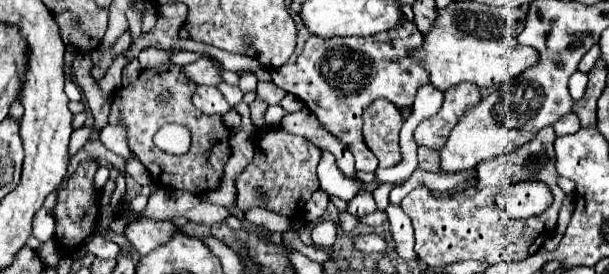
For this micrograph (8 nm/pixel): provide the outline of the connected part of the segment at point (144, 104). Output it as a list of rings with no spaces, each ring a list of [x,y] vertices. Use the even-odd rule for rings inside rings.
[[[173,63],[157,69],[145,69],[141,71],[135,83],[115,91],[109,123],[127,129],[129,149],[149,171],[153,171],[153,181],[157,185],[199,193],[219,187],[223,177],[223,167],[231,157],[231,147],[229,147],[229,129],[223,125],[223,119],[219,115],[203,115],[191,105],[193,91],[195,91],[195,83],[187,81],[179,73],[179,67]],[[165,123],[179,123],[189,127],[191,157],[169,155],[153,145],[155,131]]]

